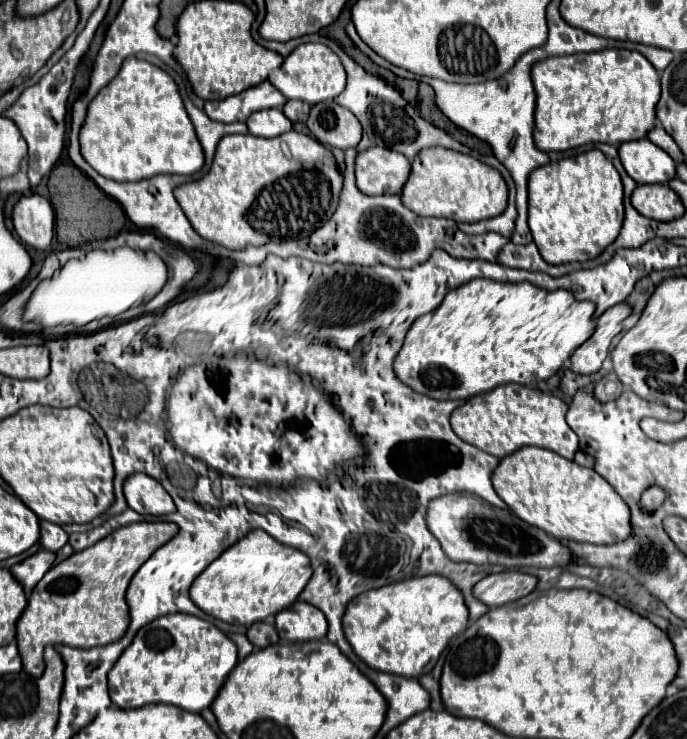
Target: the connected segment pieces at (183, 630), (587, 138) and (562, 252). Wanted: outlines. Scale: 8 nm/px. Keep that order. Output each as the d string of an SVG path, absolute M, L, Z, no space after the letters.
M185 613L165 615L145 625L145 629L137 633L133 643L125 649L121 659L109 671L111 701L121 709L135 709L151 703L169 703L185 711L199 713L213 705L217 693L225 685L225 679L235 669L235 665L237 665L237 645L227 635L223 635L213 623Z
M603 49L587 55L569 55L569 57L551 57L539 61L531 69L537 109L535 121L535 145L541 151L567 151L587 143L609 143L621 145L625 141L645 139L647 133L655 127L655 109L661 95L661 83L655 67L637 51L629 49Z
M599 149L549 163L529 175L529 229L541 257L551 265L595 259L617 239L623 219L621 177Z

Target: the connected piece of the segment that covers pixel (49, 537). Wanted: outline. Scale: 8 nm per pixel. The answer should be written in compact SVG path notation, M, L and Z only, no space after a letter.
M41 521L41 539L39 539L39 543L43 547L47 547L49 551L59 551L67 543L67 539L69 539L69 535L59 525Z

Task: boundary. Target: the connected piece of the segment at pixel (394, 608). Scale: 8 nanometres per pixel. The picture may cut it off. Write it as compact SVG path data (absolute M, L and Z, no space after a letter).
M425 575L355 597L347 605L343 631L353 651L369 667L417 679L437 665L449 641L467 629L467 621L469 609L461 591L447 577Z

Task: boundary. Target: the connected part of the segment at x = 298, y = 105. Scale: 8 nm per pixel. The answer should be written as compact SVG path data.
M287 101L285 107L283 107L283 113L289 121L307 121L309 119L309 111L311 111L311 105L305 103L305 101Z

